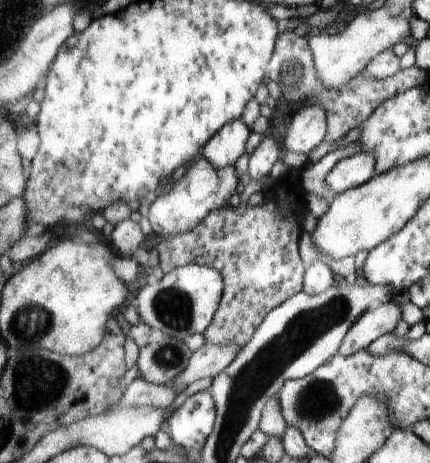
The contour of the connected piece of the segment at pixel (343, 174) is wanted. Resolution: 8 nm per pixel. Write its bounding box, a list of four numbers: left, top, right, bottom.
[326,153,375,195]

